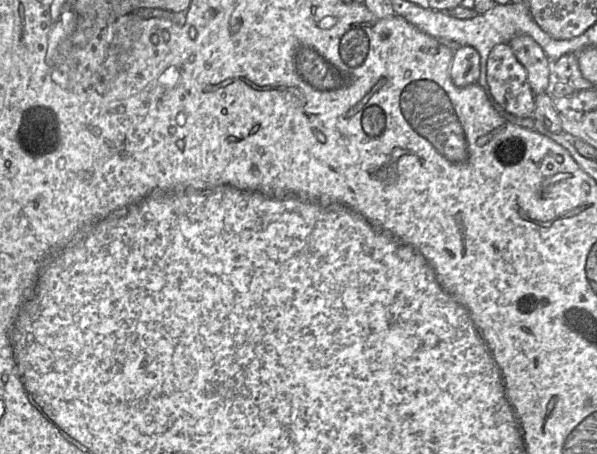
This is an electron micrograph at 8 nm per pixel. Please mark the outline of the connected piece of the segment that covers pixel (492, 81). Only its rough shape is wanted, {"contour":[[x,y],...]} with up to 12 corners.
{"contour":[[509,44],[487,60],[494,102],[519,118],[534,116],[535,94]]}

